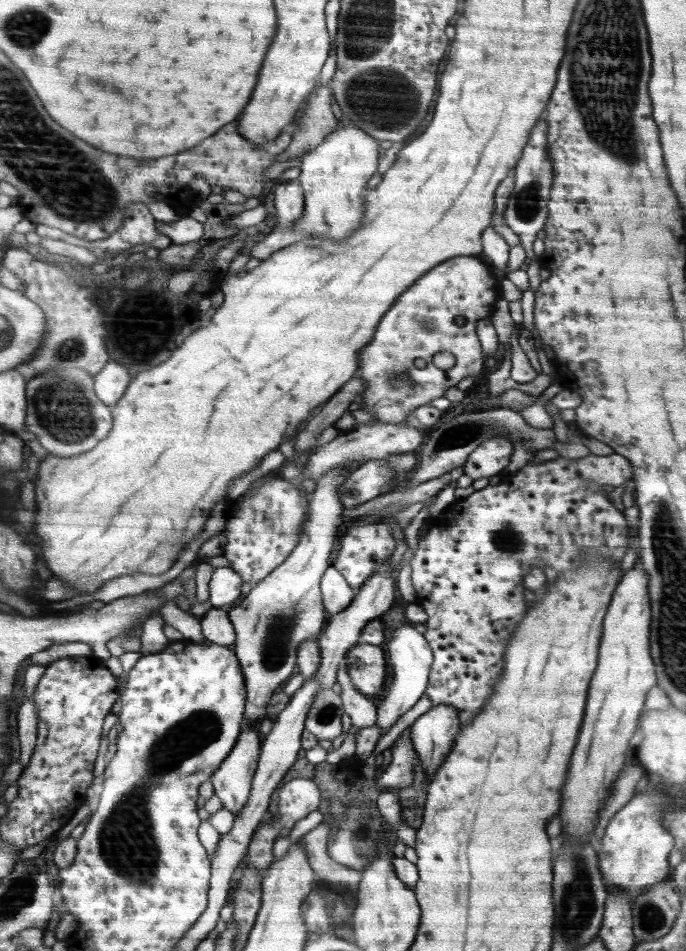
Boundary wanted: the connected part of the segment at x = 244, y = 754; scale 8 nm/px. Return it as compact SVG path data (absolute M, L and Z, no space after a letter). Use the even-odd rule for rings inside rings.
M247 722L237 745L210 778L216 796L232 814L238 814L249 801L262 742L256 725Z

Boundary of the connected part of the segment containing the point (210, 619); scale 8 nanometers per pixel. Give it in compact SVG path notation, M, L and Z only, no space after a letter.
M215 608L200 618L202 632L208 641L222 646L235 644L235 630L227 608Z

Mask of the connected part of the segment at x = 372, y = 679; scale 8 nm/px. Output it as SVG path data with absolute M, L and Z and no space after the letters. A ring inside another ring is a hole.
M360 644L353 646L345 656L341 666L348 671L354 686L363 694L374 700L382 695L382 688L388 680L388 664L384 660L385 650L374 644Z

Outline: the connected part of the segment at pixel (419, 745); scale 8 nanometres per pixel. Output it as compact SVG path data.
M441 704L433 706L409 726L417 754L424 761L423 769L429 779L434 778L445 763L458 734L459 722L457 710L449 704Z

